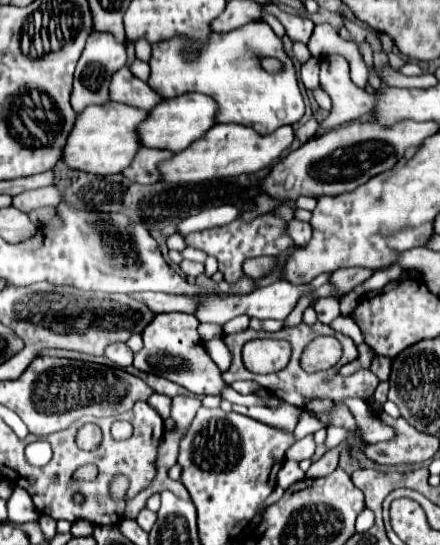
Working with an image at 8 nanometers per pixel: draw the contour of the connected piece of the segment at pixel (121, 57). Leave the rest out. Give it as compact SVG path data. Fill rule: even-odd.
M93 33L93 37L89 37L87 47L77 63L75 69L75 81L73 81L73 91L71 91L71 105L75 109L75 113L83 113L83 109L87 105L103 105L109 101L109 81L111 75L121 69L127 61L127 53L125 53L125 45L115 41L115 37L111 33Z

